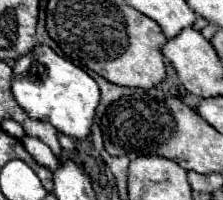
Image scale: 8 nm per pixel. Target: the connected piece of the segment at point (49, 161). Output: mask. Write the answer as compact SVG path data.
M24 136L24 138L22 138L22 144L24 144L24 148L28 150L28 154L32 154L32 158L34 158L40 166L46 166L48 170L56 172L56 166L58 166L60 162L58 162L58 158L52 154L52 150L50 150L44 142L40 142L38 138Z

